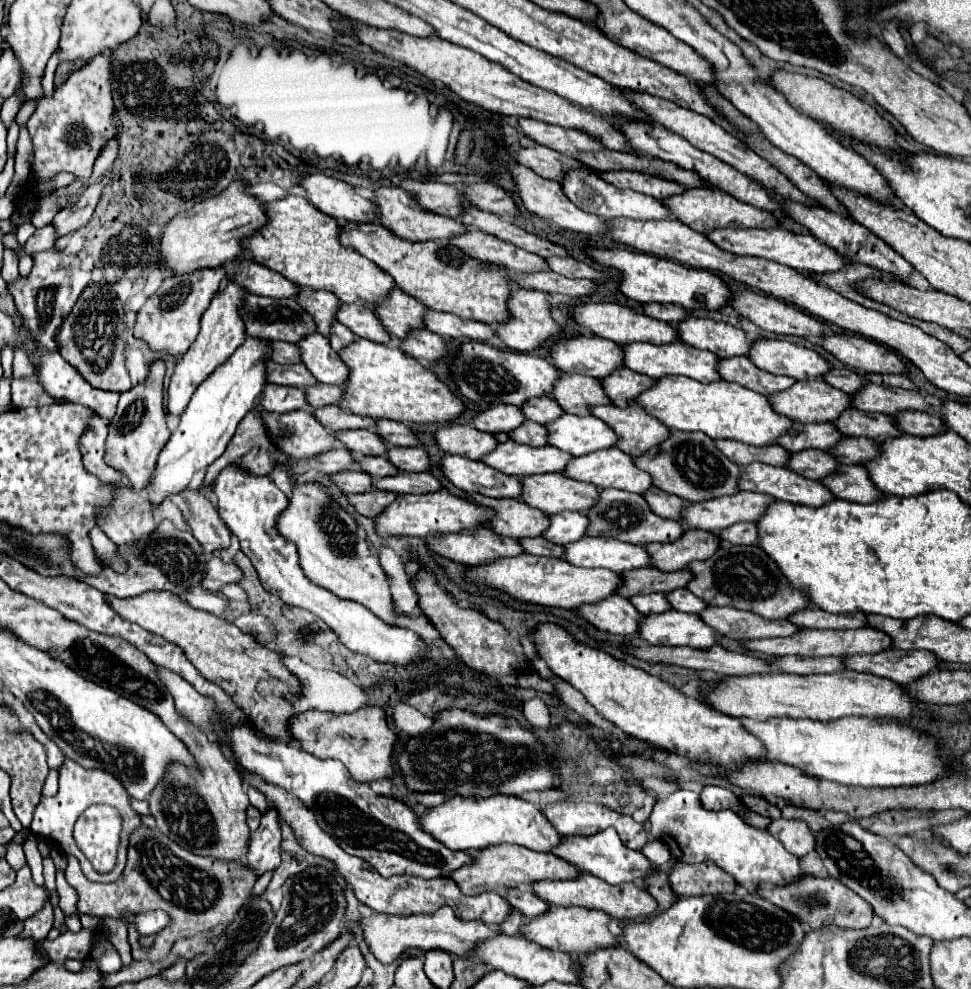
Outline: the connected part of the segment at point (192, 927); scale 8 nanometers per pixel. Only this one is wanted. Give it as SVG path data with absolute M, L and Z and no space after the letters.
M148 827L134 831L128 847L128 863L116 883L92 883L84 877L78 859L68 857L66 881L78 893L77 910L100 919L124 919L124 913L148 913L162 909L170 915L170 923L154 935L152 947L140 943L140 933L128 923L128 941L132 945L134 961L164 961L172 949L172 943L180 937L194 937L212 931L218 925L228 925L236 911L248 901L256 883L256 871L242 861L224 863L218 859L204 859L192 855L180 845L172 843L164 833Z

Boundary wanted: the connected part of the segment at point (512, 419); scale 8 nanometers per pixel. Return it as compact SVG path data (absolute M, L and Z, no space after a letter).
M494 405L474 417L474 427L486 433L510 433L526 421L516 405Z

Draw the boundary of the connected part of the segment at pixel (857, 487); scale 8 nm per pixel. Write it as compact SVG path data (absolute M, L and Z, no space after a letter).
M842 465L836 475L830 475L830 479L822 481L830 491L846 501L856 503L872 503L880 501L884 493L872 483L866 467L862 465Z

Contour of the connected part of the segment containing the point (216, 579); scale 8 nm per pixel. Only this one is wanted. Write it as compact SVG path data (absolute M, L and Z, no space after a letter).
M212 557L208 561L208 571L206 571L206 577L204 577L202 587L206 587L212 593L218 593L224 585L238 583L242 577L244 575L242 575L240 567L236 565L236 561L224 563L220 557Z

